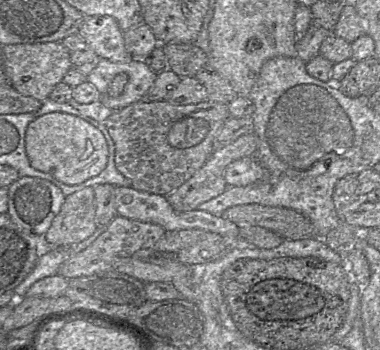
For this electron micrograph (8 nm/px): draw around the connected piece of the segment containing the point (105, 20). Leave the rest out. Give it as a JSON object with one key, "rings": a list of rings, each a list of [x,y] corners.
{"rings":[[[85,17],[77,33],[101,59],[121,63],[133,59],[125,47],[123,31],[112,17]]]}

